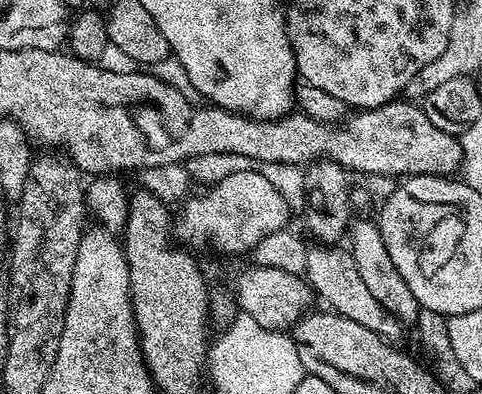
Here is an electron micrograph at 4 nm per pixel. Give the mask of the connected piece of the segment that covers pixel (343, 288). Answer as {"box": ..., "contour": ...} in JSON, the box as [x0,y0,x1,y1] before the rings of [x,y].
{"box":[304,243,403,342],"contour":[[[313,243],[307,248],[307,267],[304,278],[312,292],[317,293],[326,301],[332,312],[343,315],[347,319],[355,319],[355,323],[363,323],[371,331],[375,331],[387,341],[400,342],[403,325],[393,314],[389,314],[383,305],[371,295],[366,288],[362,276],[352,258],[350,250],[343,247],[334,247],[332,244]]]}

